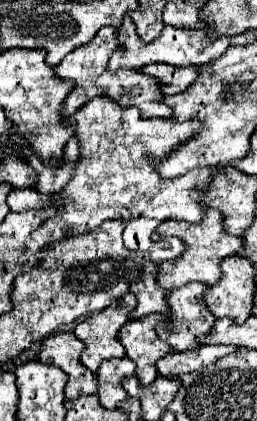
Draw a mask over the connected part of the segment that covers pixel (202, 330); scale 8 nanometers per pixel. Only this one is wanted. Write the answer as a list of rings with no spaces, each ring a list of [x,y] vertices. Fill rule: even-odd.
[[[191,282],[183,288],[167,292],[171,320],[175,326],[173,330],[157,326],[157,334],[177,352],[195,350],[197,346],[201,346],[201,338],[209,334],[209,330],[213,328],[213,320],[217,320],[209,314],[209,310],[205,310],[205,302],[201,302],[203,296],[205,288],[201,282]]]

